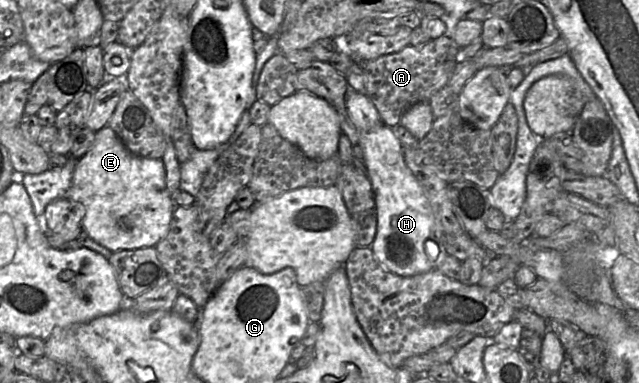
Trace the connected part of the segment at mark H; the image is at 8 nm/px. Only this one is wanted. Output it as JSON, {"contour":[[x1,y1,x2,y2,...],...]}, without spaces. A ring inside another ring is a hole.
{"contour":[[348,83,345,104,359,133,358,144,376,203,377,229,370,246,376,260,386,270,402,277,434,270,449,254,434,234,433,211,422,186,405,163,400,140,382,120,368,96,354,91],[428,238,439,244,436,260,428,259,425,253,424,245]]}

